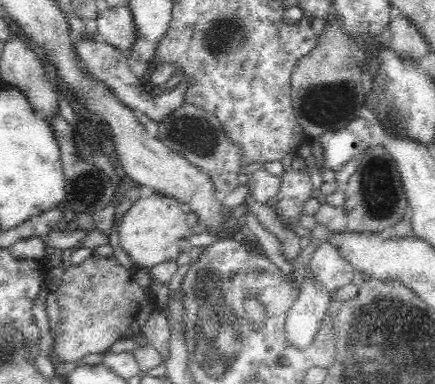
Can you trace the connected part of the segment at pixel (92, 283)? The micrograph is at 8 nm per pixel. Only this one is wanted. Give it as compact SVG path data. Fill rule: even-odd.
M92 256L80 266L66 270L58 286L60 324L54 330L52 354L62 364L80 362L90 354L108 354L116 340L142 336L154 310L160 310L148 290L140 288L134 272L120 266L116 258Z

